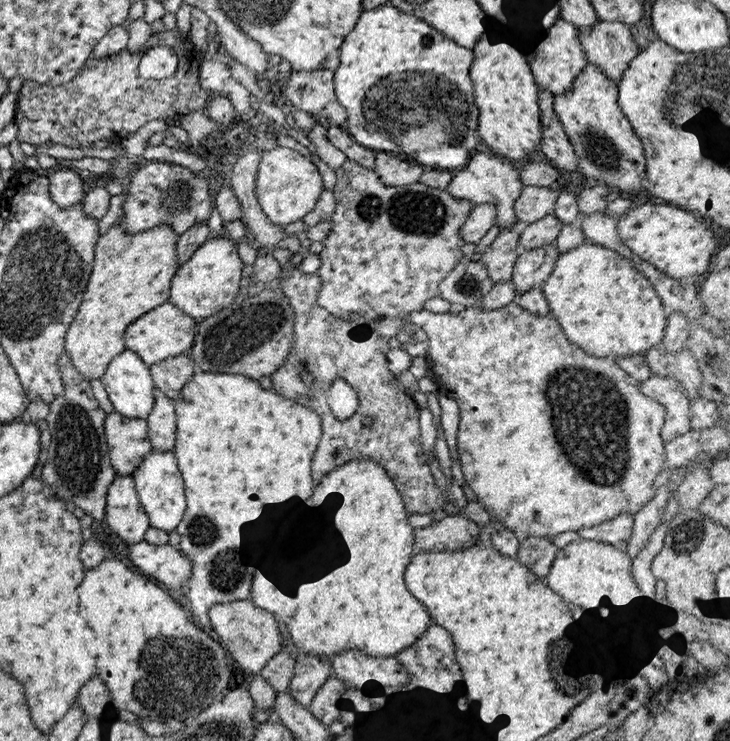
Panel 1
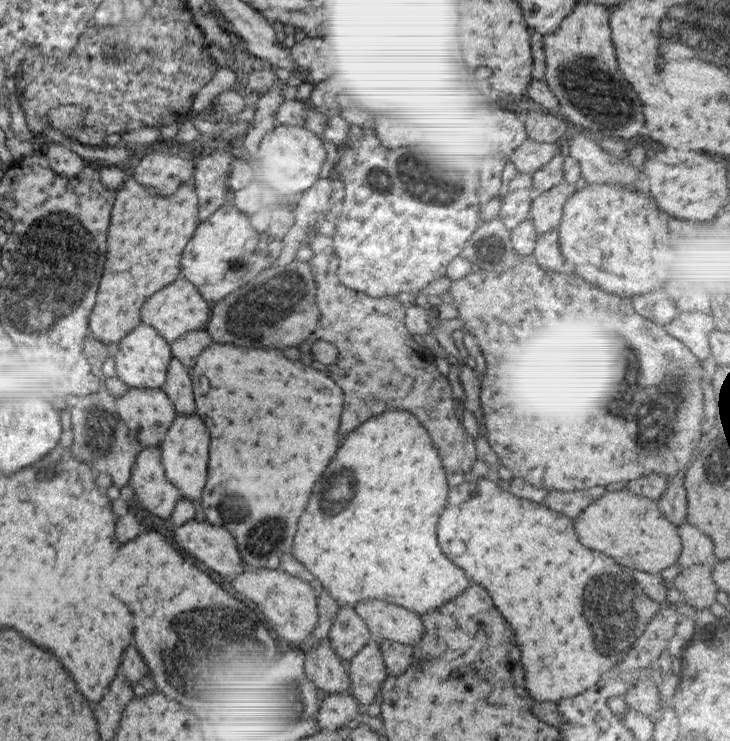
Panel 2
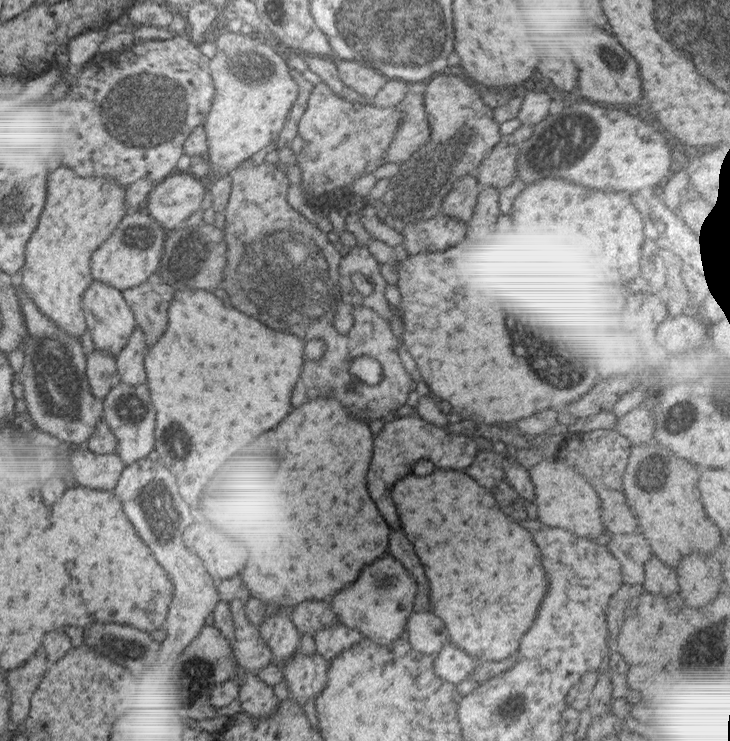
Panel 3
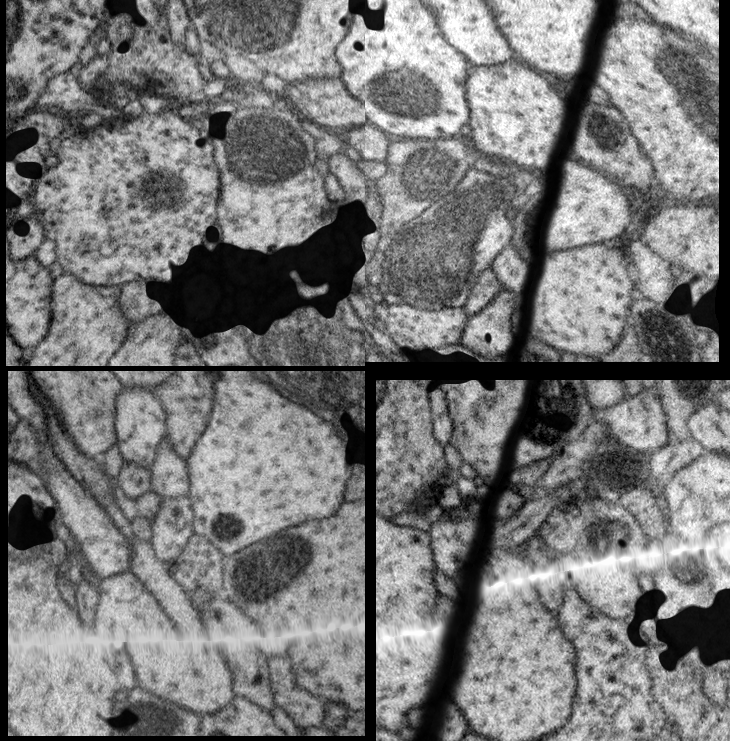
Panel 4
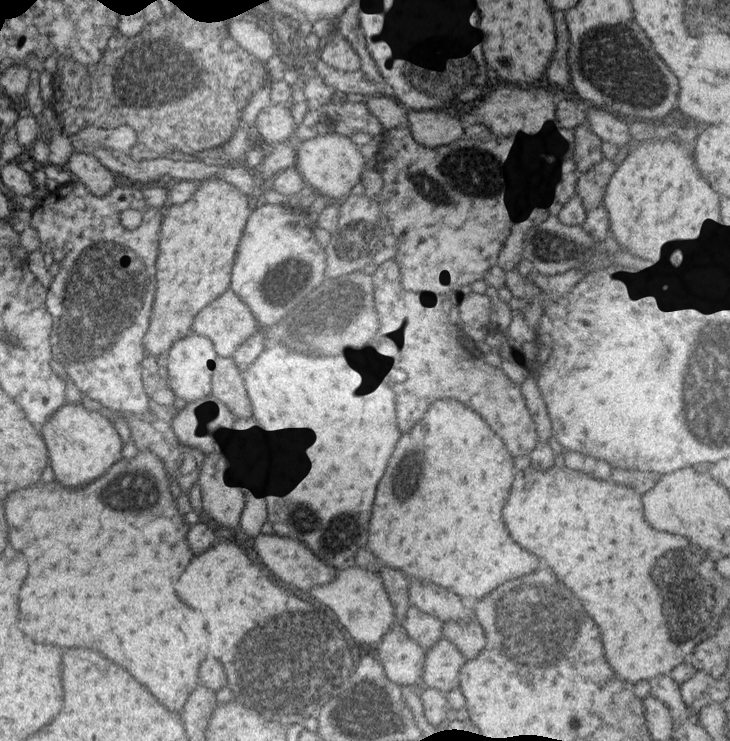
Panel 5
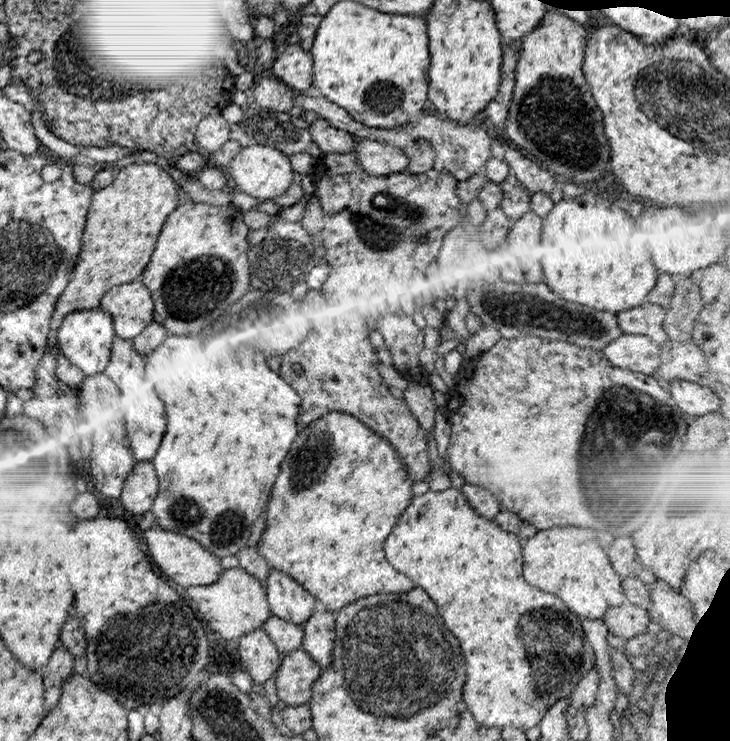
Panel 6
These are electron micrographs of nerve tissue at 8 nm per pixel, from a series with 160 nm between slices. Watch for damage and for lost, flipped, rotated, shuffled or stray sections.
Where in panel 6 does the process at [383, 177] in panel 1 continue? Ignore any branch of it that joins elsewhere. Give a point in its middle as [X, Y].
[375, 158]

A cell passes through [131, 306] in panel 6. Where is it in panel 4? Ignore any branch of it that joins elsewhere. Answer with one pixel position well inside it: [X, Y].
[146, 357]

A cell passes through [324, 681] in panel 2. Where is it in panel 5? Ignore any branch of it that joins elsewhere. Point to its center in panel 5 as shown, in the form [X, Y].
[401, 658]

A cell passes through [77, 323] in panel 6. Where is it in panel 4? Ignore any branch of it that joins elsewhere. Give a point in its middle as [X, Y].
[139, 414]

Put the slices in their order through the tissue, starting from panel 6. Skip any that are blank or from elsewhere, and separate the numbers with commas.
6, 5, 2, 1, 3, 4

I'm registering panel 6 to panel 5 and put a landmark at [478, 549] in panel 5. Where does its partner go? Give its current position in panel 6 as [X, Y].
[348, 578]

